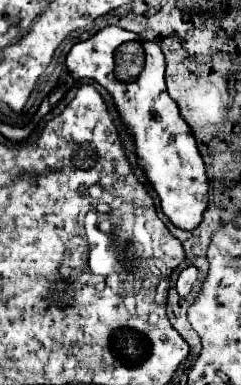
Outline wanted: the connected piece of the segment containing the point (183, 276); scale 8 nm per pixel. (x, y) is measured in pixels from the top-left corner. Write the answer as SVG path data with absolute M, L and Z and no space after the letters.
M195 266L185 268L185 270L179 274L179 280L177 280L177 284L175 284L177 294L179 294L181 298L187 298L189 292L191 292L191 288L193 288L193 284L195 284L195 280L197 280L197 268L195 268Z

